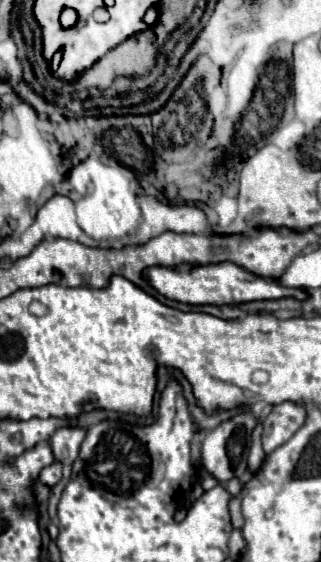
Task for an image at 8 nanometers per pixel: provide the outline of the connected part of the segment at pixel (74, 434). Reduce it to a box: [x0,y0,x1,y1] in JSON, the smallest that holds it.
[50,428,86,466]

